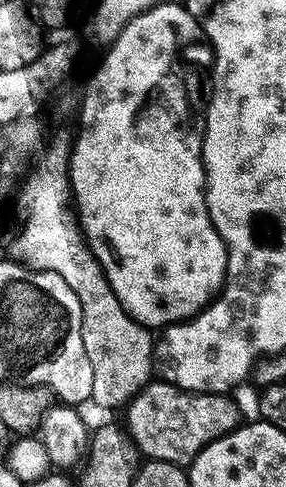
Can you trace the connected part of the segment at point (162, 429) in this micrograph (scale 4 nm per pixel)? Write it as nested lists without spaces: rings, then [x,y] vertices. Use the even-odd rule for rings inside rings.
[[[156,379],[128,402],[126,432],[147,460],[187,467],[206,446],[241,424],[240,409],[232,399],[223,393],[191,393],[169,381]]]

